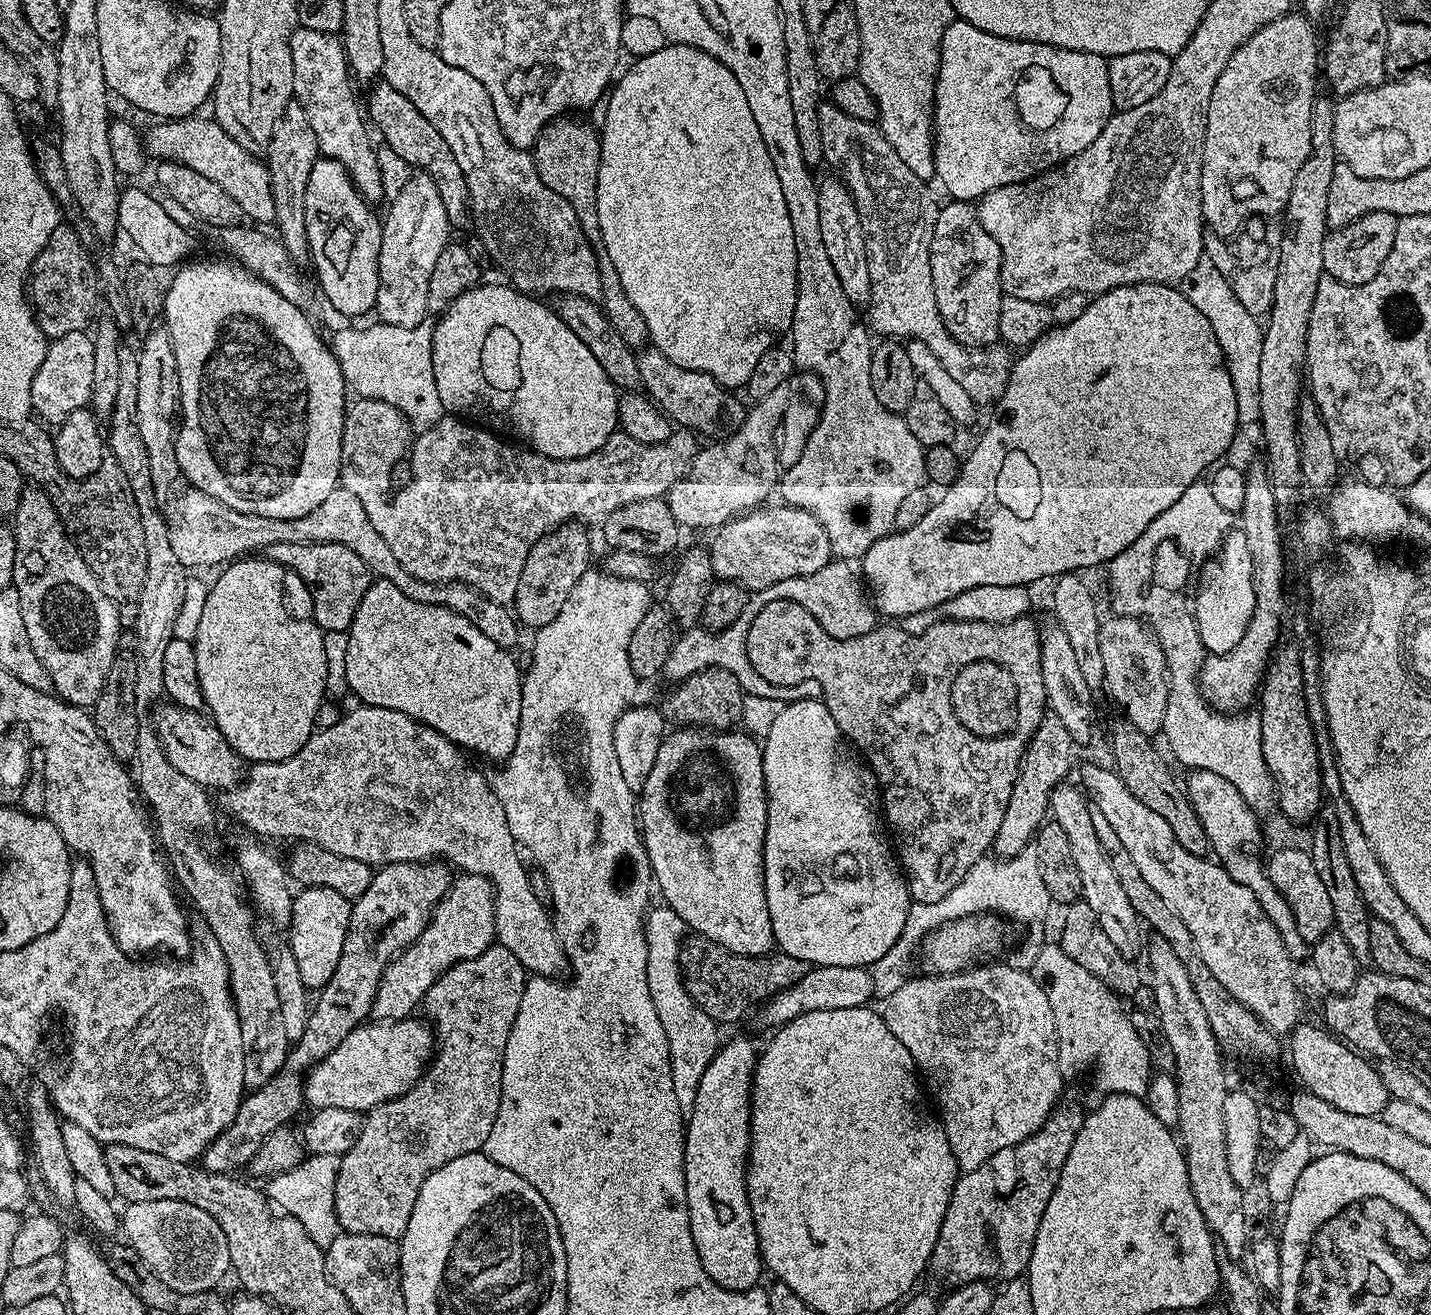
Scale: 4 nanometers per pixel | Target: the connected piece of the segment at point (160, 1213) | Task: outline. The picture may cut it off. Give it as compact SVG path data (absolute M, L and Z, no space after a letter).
M150 1201L129 1203L122 1212L122 1232L126 1235L127 1243L131 1244L138 1252L147 1267L157 1275L162 1282L173 1290L182 1294L194 1294L200 1291L210 1291L217 1287L219 1280L224 1275L229 1275L232 1263L230 1262L230 1250L227 1249L226 1235L221 1226L198 1206L190 1205L182 1201Z

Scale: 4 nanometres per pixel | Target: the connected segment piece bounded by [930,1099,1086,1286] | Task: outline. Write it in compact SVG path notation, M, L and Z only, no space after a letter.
M1067 1100L1052 1109L1052 1115L1043 1128L1032 1136L1027 1136L1012 1148L998 1150L998 1154L982 1162L982 1166L973 1172L963 1173L957 1179L930 1261L930 1272L942 1283L959 1286L973 1284L975 1280L996 1282L996 1279L1000 1279L1000 1282L1007 1282L1019 1277L1027 1269L1034 1250L1034 1238L1038 1234L1038 1222L1042 1222L1046 1202L1050 1202L1050 1194L1054 1194L1058 1186L1062 1166L1070 1154L1070 1146L1074 1146L1074 1138L1084 1124L1085 1109Z

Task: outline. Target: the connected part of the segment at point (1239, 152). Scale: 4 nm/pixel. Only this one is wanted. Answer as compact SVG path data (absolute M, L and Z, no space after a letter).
M1289 14L1270 22L1255 32L1237 52L1232 55L1226 70L1222 72L1222 78L1214 86L1214 94L1210 94L1210 110L1206 122L1206 134L1204 135L1204 165L1202 166L1202 182L1200 183L1200 197L1202 198L1202 210L1204 211L1205 225L1221 238L1232 238L1236 231L1243 226L1244 220L1251 216L1276 216L1279 217L1288 207L1290 190L1294 186L1294 178L1298 178L1298 170L1302 170L1302 162L1312 149L1312 108L1316 105L1318 93L1316 93L1316 75L1322 72L1322 40L1316 37L1316 28L1307 15Z

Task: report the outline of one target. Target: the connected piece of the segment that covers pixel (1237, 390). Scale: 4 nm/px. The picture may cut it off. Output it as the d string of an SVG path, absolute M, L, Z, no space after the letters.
M1207 258L1201 259L1198 266L1189 274L1186 281L1186 295L1190 303L1196 307L1210 322L1210 330L1214 330L1214 338L1218 338L1218 346L1222 346L1222 354L1226 366L1230 370L1230 382L1234 382L1234 398L1238 398L1238 422L1241 426L1260 423L1260 399L1258 398L1258 384L1260 383L1260 372L1258 366L1262 366L1262 342L1264 341L1264 328L1257 317L1252 316L1238 298L1234 298L1234 290L1230 290L1228 283L1218 274L1216 267Z

